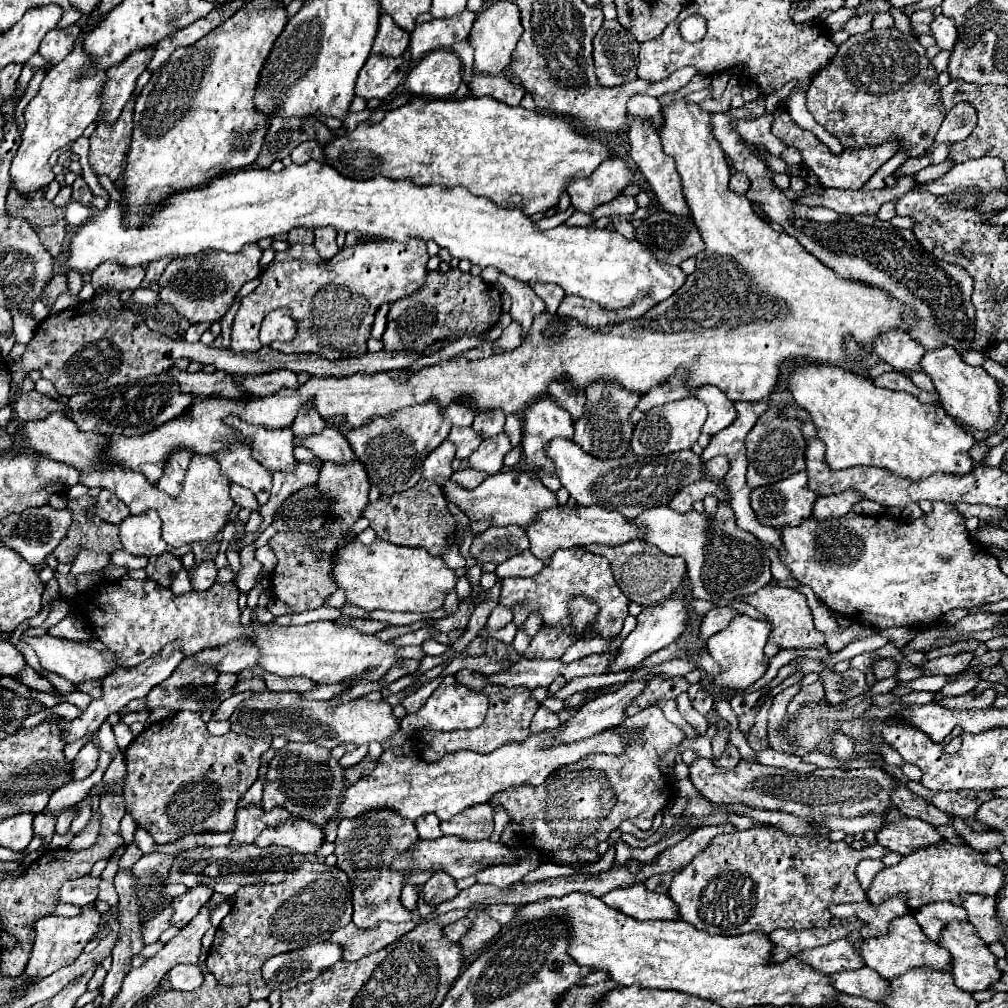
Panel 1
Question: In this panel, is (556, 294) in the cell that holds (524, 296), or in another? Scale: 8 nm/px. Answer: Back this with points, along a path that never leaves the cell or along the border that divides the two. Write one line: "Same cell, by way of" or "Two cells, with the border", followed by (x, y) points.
Two cells, with the border (528, 283), (528, 285), (531, 285), (533, 292), (535, 292), (535, 294), (537, 294), (537, 296), (541, 298), (541, 300), (545, 303), (546, 311)

